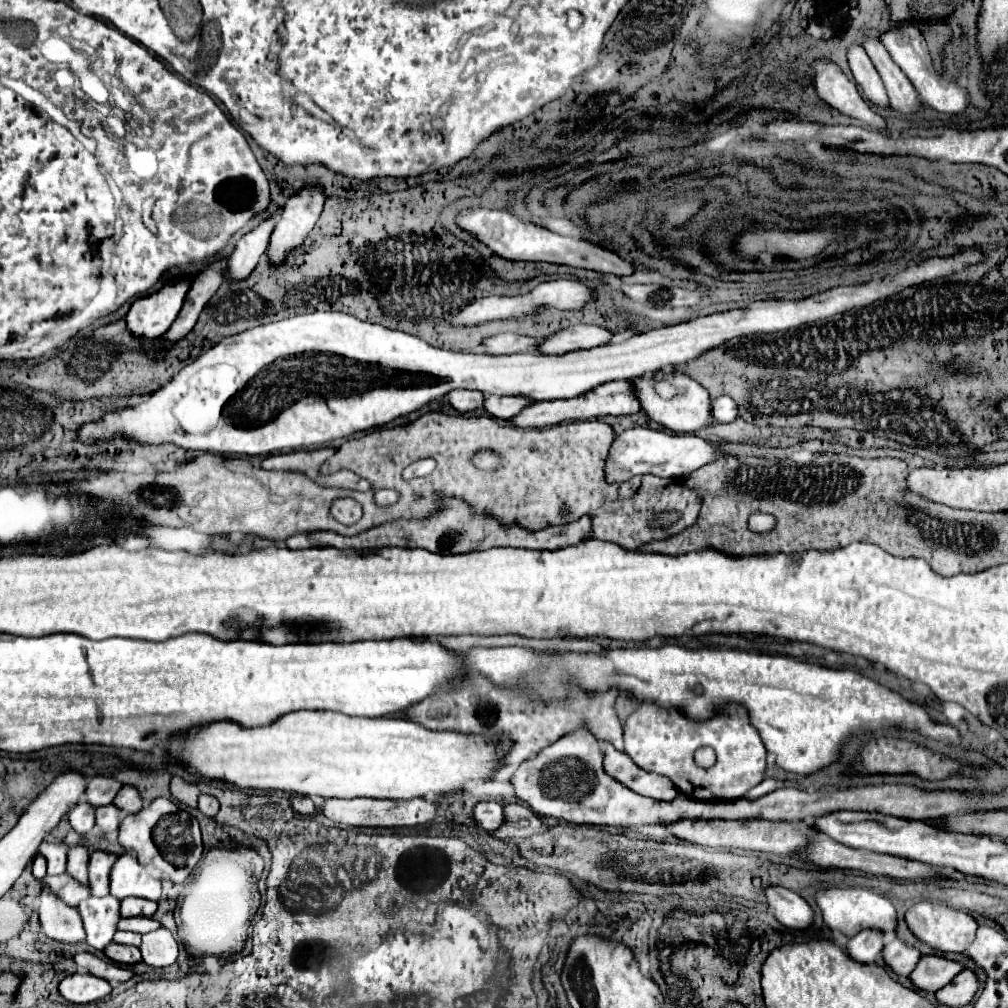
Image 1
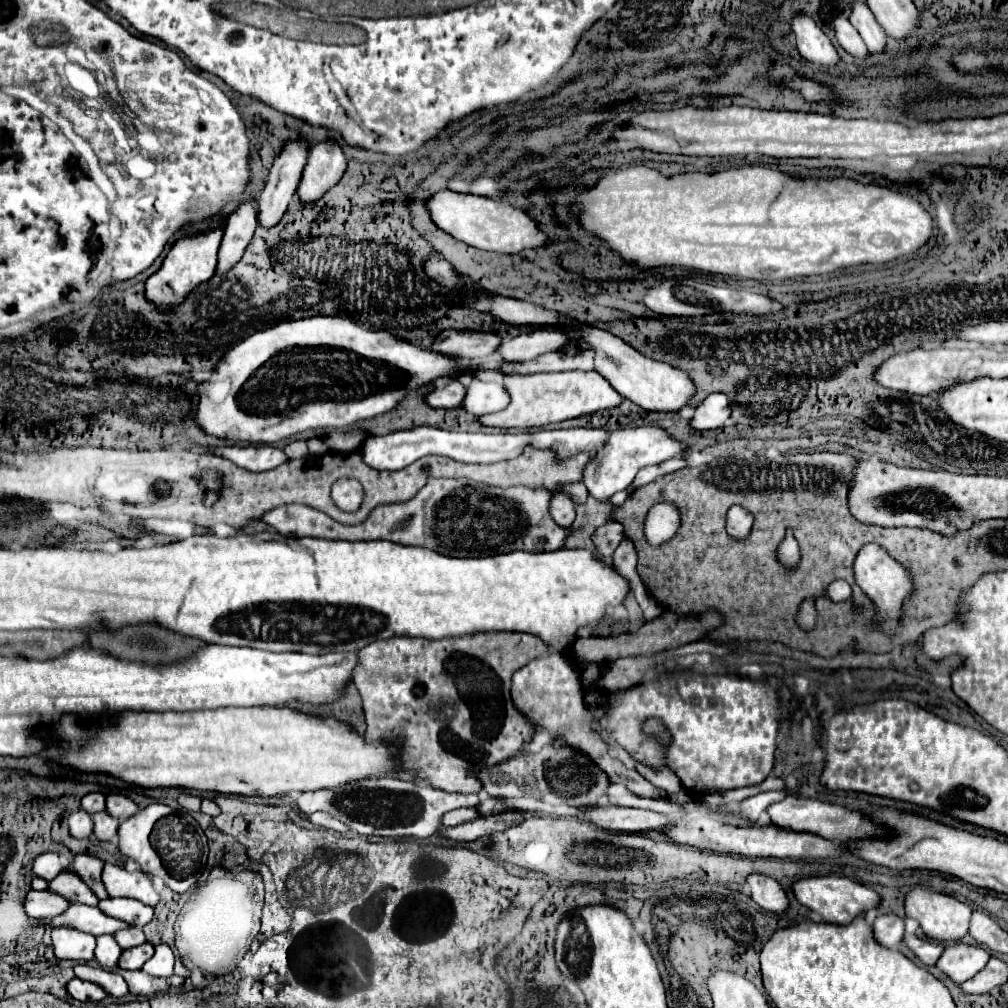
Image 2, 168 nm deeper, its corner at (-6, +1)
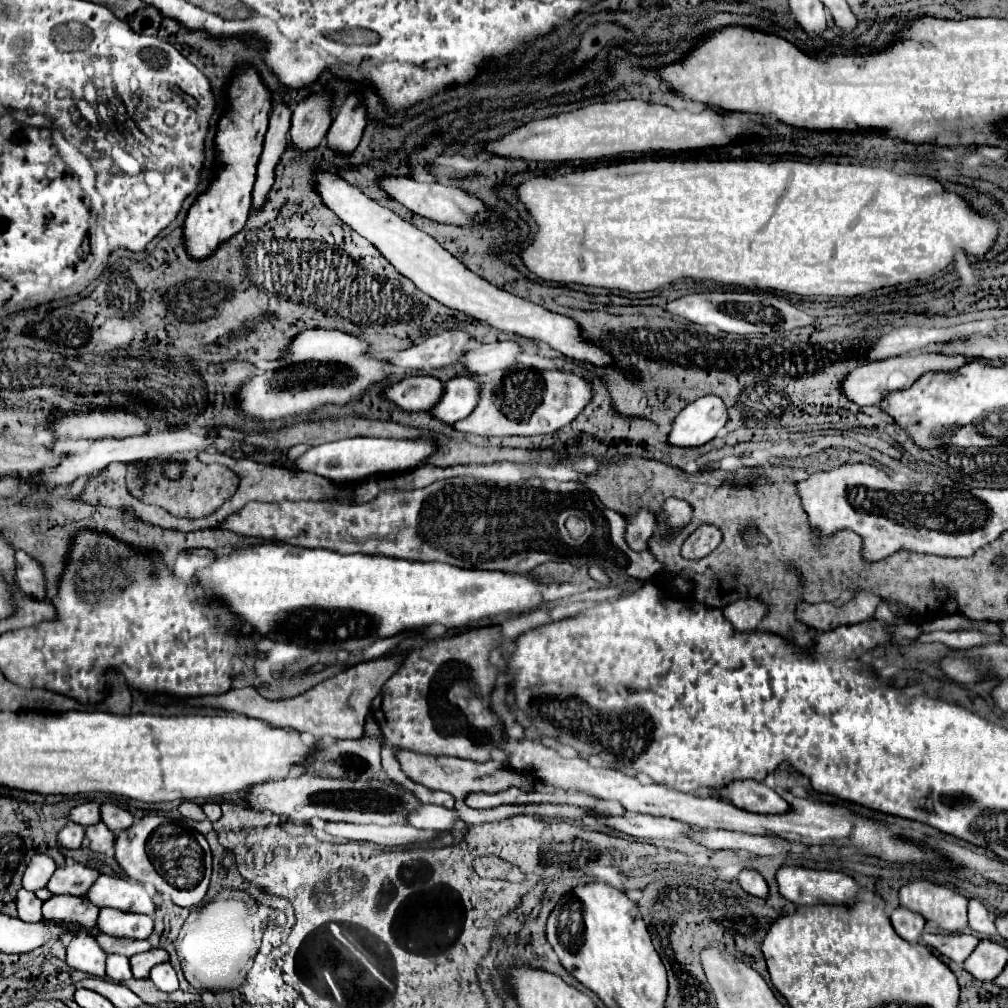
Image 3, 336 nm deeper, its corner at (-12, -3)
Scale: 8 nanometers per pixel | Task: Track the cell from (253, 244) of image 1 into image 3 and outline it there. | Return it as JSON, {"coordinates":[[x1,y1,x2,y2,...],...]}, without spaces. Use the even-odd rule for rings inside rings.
{"coordinates":[[318,94,302,100,294,114,290,126,290,144,298,152,310,152,318,148,322,138,330,128,330,102,328,94]]}

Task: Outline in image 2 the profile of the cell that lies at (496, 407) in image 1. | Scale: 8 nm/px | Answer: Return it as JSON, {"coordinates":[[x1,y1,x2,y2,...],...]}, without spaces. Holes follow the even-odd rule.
{"coordinates":[[476,376,466,384,466,396,460,404,462,410,474,416,498,412,504,410,504,406,508,406,508,392,504,386,498,380,480,380]]}

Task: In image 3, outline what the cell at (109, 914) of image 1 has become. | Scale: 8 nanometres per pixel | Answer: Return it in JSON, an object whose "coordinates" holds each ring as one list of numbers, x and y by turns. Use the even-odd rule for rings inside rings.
{"coordinates":[[110,954,110,956,106,958,106,974,108,974,108,978,112,978,114,982,124,982,124,980,132,978,128,958,126,958,126,956,120,956,120,954]]}

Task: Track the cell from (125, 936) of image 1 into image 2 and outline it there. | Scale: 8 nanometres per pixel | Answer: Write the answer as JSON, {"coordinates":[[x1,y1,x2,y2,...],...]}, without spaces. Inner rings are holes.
{"coordinates":[[124,928,120,932,114,932,112,936,120,944,122,950,128,950,128,948,134,948,134,946,140,946,146,942,146,936,140,928]]}

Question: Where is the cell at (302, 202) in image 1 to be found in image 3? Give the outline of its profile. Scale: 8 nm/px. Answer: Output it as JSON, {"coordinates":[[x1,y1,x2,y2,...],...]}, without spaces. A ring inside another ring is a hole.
{"coordinates":[[348,96,348,100,344,102,342,110,338,112,336,120,332,122,326,134,328,148,336,154,352,154,360,144,364,126,366,126,364,108,358,104,356,96]]}

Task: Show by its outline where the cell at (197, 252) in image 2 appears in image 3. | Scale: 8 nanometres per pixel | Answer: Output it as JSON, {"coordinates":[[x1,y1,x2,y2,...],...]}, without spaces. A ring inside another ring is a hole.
{"coordinates":[[252,68,238,70,226,94,228,94,228,114,220,120,216,134,216,150,222,168,216,172,216,180,212,182,212,186,190,208,184,226,184,246,188,256,194,260,202,258,206,260,206,256,212,256,214,248,218,248,222,240,236,236,244,228,252,202,256,162,262,152,262,142,268,128,268,110,270,110,268,90,262,86,258,74]]}

